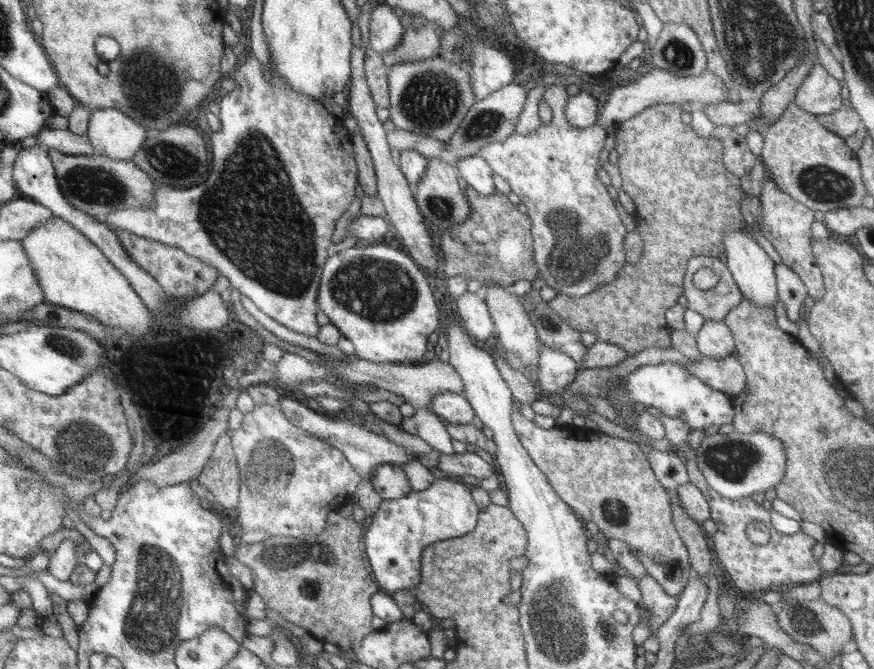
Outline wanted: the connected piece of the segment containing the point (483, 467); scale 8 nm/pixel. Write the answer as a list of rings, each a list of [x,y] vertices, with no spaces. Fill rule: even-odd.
[[[476,453],[452,454],[452,456],[441,456],[441,464],[438,466],[447,476],[473,476],[483,481],[492,475],[491,464],[485,462]]]

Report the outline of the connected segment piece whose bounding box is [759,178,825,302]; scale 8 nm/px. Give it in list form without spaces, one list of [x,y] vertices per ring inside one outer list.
[[[765,178],[762,184],[763,189],[759,199],[764,209],[763,235],[782,256],[782,262],[791,268],[806,285],[809,298],[818,302],[824,296],[825,284],[821,268],[817,265],[816,257],[811,249],[813,237],[810,226],[816,220],[815,212],[794,200],[789,194],[782,192],[776,187],[777,184],[774,181]]]

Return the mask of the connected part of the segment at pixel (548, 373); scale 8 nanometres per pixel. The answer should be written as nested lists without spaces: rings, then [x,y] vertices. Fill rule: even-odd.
[[[547,346],[542,347],[537,366],[534,381],[543,399],[552,392],[560,392],[572,383],[578,370],[577,362],[574,362],[572,357]]]

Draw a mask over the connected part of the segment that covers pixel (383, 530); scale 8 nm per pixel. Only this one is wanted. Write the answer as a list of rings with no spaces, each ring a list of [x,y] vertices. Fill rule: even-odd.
[[[434,478],[430,488],[418,492],[411,491],[409,495],[402,499],[383,500],[376,514],[368,519],[365,532],[365,552],[368,554],[376,581],[380,585],[380,590],[372,596],[372,609],[378,618],[382,618],[387,623],[402,620],[404,613],[398,603],[391,597],[391,592],[402,589],[414,590],[422,579],[421,560],[425,549],[432,543],[457,539],[470,534],[475,530],[478,520],[480,520],[480,510],[470,496],[470,486],[460,484],[460,482],[452,482],[448,478]]]

